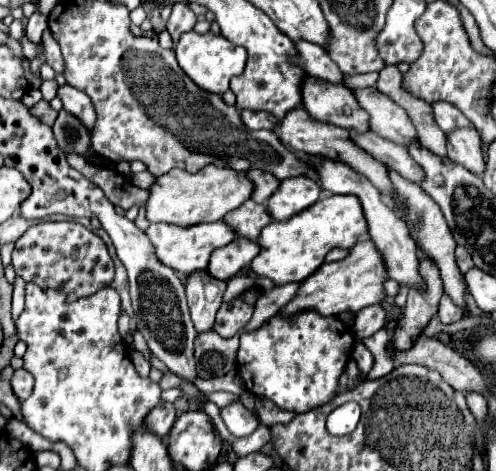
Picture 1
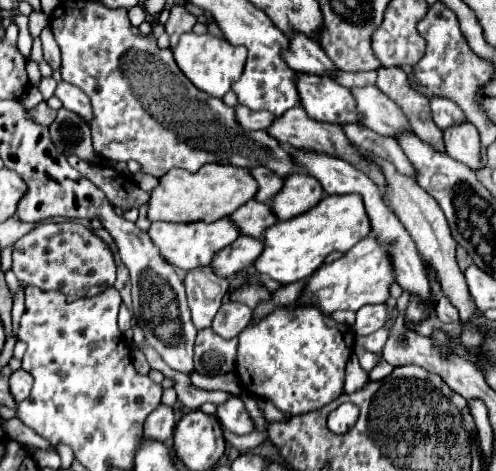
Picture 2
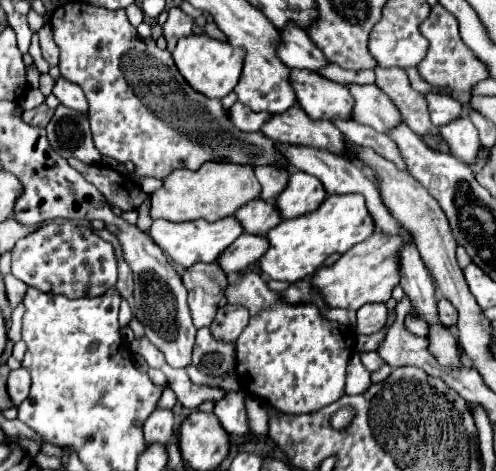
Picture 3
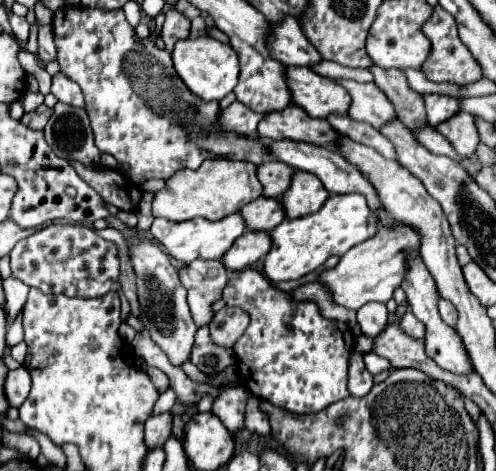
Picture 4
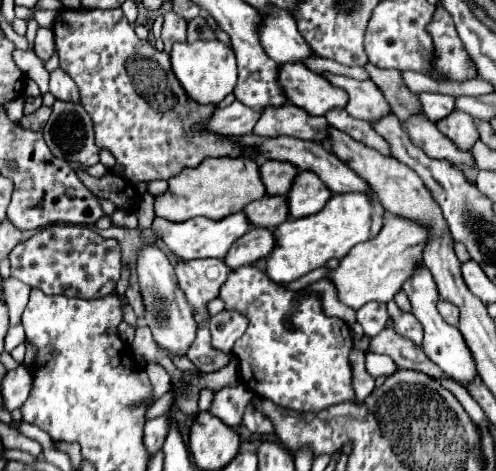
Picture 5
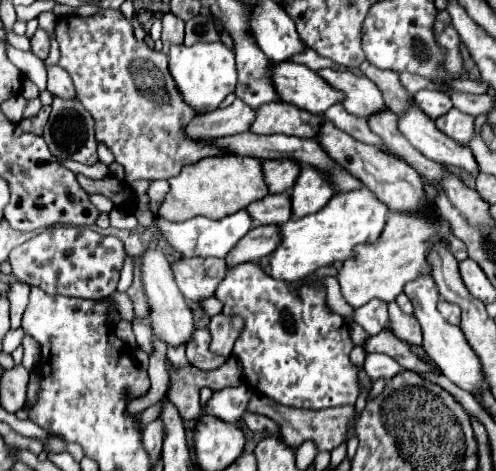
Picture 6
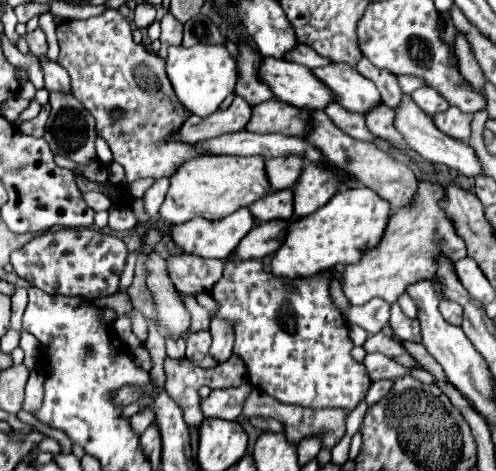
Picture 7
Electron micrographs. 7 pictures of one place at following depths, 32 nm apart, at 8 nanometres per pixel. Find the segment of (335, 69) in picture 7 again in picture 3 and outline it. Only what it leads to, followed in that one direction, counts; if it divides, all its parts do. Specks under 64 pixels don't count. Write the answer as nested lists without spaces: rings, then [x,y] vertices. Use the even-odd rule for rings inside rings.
[[[374,84],[366,86],[348,86],[350,94],[354,96],[354,120],[374,128],[376,132],[390,132],[398,124],[402,124],[400,110],[394,102]]]

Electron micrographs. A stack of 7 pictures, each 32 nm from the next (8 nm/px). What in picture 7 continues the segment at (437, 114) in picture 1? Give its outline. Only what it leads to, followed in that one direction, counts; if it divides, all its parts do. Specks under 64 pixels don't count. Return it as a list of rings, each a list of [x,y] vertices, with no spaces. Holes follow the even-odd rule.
[[[424,86],[424,88],[418,88],[414,94],[412,94],[412,100],[428,114],[428,116],[436,116],[438,112],[444,112],[450,108],[450,102],[444,100],[444,96],[440,92],[436,92],[434,88],[430,86]]]

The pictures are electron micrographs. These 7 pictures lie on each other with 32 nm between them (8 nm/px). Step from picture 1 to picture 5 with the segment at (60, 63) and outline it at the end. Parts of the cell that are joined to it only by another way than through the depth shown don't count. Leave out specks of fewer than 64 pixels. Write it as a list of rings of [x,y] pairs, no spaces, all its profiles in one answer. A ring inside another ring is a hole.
[[[38,28],[38,36],[36,36],[36,56],[46,62],[52,54],[54,54],[54,36],[50,28]]]

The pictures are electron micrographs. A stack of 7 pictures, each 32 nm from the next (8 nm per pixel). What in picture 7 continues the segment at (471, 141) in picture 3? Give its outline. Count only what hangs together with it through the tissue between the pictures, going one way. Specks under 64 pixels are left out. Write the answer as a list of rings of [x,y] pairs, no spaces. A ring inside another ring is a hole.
[[[450,106],[446,112],[440,112],[440,116],[434,116],[434,124],[438,126],[438,130],[442,130],[444,134],[456,140],[470,138],[470,132],[472,132],[470,122],[472,122],[472,116],[468,116],[466,112],[460,112],[456,106]]]

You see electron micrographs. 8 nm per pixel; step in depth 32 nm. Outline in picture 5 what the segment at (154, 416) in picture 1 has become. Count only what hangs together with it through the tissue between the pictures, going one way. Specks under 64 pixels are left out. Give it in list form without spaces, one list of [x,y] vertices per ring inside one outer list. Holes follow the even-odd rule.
[[[158,416],[158,418],[152,418],[146,422],[146,428],[144,428],[144,446],[146,450],[152,454],[156,450],[162,448],[166,436],[168,436],[168,416]]]

